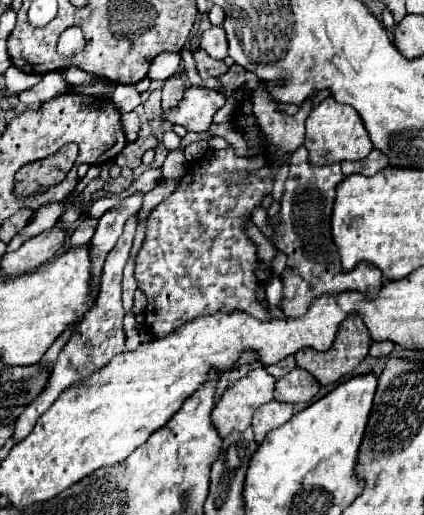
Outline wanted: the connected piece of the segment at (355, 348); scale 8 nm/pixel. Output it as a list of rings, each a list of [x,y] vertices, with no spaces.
[[[351,313],[343,323],[341,323],[341,329],[337,331],[337,337],[331,345],[331,349],[327,351],[317,351],[317,349],[301,349],[295,353],[295,359],[297,359],[297,365],[303,367],[305,371],[313,373],[315,379],[321,383],[321,385],[329,385],[329,383],[335,383],[339,377],[351,373],[359,363],[361,359],[369,353],[369,345],[371,345],[371,335],[363,323],[363,319],[357,315],[357,313]]]

